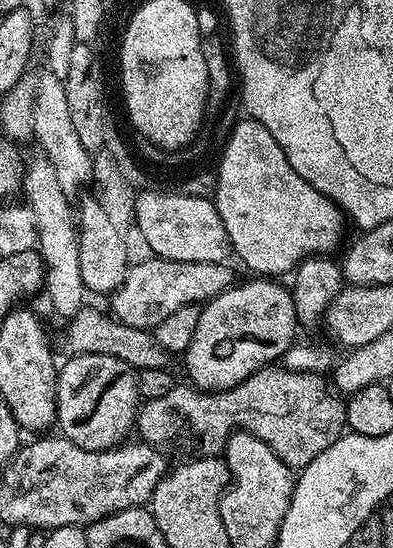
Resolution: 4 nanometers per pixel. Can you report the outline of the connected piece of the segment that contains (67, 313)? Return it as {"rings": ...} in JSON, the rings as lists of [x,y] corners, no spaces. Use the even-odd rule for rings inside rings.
{"rings":[[[42,156],[27,161],[20,192],[26,200],[24,201],[26,208],[32,217],[36,230],[36,248],[44,262],[44,294],[47,294],[53,310],[58,315],[71,318],[83,307],[82,300],[84,296],[86,297],[86,289],[78,265],[79,235],[75,226],[73,209],[70,210],[68,194],[58,182],[52,164]]]}

